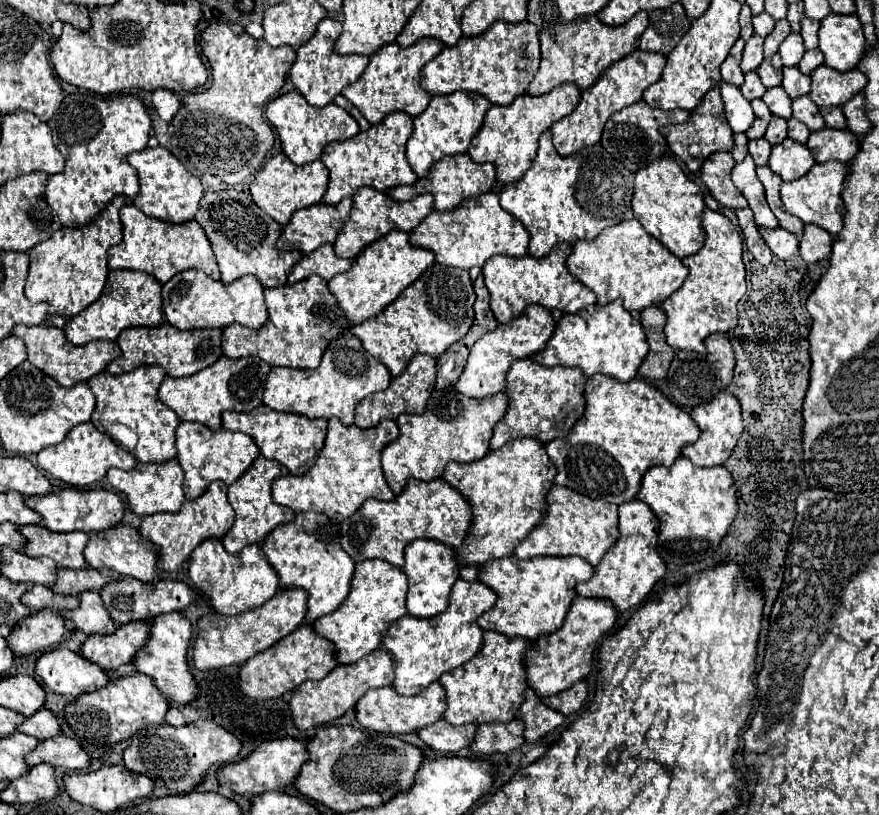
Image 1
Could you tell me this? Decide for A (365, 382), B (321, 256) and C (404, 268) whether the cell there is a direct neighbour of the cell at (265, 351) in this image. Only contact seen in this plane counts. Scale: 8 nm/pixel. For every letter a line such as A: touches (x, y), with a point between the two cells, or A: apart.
A: touches (320, 359)
B: touches (307, 277)
C: touches (337, 304)

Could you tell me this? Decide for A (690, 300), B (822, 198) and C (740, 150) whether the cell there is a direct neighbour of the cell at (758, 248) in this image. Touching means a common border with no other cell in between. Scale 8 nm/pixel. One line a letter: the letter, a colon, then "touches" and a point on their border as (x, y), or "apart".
A: touches (741, 235)
B: apart
C: apart

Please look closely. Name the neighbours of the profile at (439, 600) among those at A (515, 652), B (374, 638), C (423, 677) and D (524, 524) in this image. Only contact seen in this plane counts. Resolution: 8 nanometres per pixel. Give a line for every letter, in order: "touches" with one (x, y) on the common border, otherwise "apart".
A: apart
B: touches (406, 591)
C: touches (438, 613)
D: touches (455, 558)

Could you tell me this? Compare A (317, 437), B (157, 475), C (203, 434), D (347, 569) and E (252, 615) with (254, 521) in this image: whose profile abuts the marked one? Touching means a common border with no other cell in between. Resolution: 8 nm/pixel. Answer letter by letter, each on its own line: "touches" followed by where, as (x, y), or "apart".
A: touches (276, 462)
B: apart
C: touches (244, 471)
D: touches (274, 529)
E: apart

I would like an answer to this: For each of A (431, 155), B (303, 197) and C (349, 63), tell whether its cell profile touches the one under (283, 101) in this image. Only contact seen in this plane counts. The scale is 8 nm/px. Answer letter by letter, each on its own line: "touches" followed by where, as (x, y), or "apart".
A: apart
B: touches (299, 164)
C: touches (309, 103)

